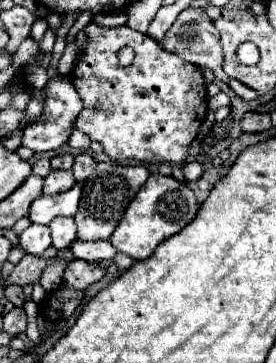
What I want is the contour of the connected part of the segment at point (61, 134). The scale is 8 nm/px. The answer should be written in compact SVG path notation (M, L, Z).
M56 75L54 79L50 79L46 83L46 87L36 89L36 87L28 85L24 91L30 94L31 99L36 98L42 101L42 113L44 113L46 119L38 121L34 125L30 123L24 129L22 145L28 147L28 149L32 149L34 153L44 153L44 151L56 151L56 149L60 149L68 141L68 137L70 137L72 129L74 129L74 121L76 121L78 113L82 111L82 101L80 101L80 95L78 95L76 87L72 85L72 81L68 81L68 77Z

